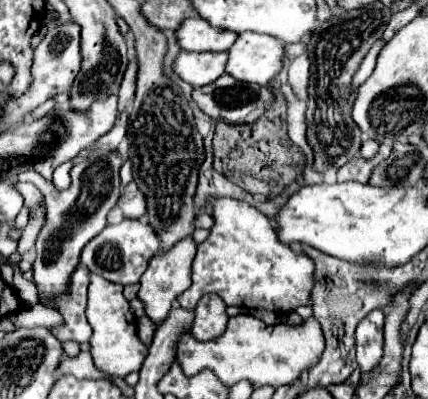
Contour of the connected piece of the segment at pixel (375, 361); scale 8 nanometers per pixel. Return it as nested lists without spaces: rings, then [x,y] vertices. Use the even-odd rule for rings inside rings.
[[[373,310],[369,316],[365,316],[355,334],[357,342],[357,364],[361,372],[371,372],[379,366],[383,358],[383,312]]]

